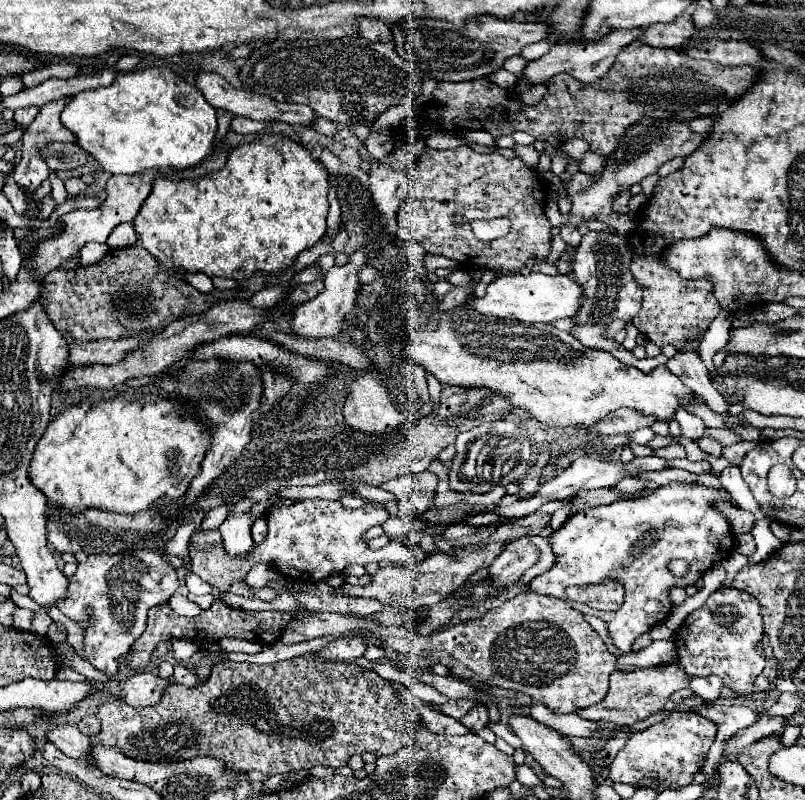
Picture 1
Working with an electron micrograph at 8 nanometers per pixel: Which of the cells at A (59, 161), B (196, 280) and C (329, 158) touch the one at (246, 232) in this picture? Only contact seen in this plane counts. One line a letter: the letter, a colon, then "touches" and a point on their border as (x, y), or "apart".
A: apart
B: touches (200, 272)
C: touches (324, 165)

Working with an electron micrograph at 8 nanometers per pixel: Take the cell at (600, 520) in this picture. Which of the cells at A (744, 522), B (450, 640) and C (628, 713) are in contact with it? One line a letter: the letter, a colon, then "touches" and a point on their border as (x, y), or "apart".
A: touches (724, 514)
B: touches (549, 595)
C: apart

